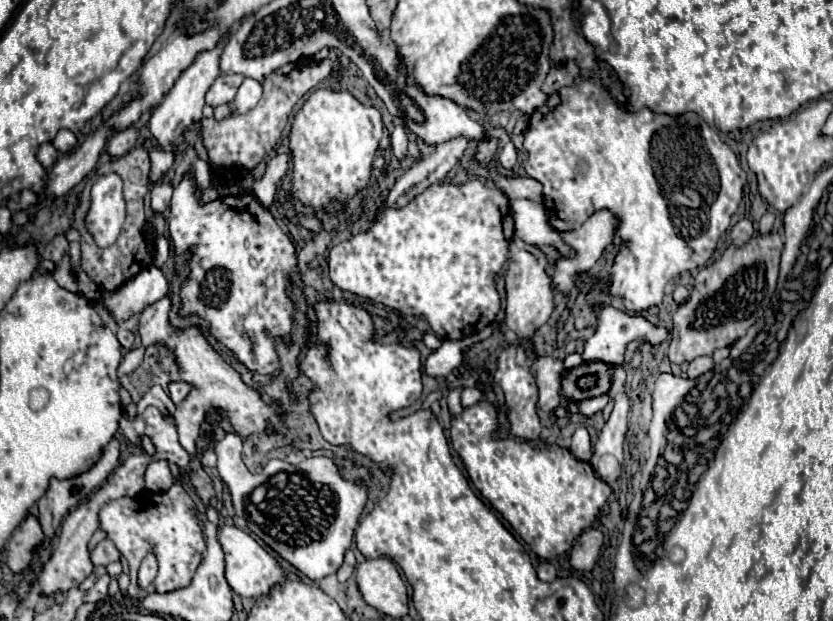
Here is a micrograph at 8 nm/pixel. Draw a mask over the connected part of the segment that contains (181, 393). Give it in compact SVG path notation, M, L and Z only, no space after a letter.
M174 382L174 384L170 384L170 398L172 398L174 404L180 404L186 398L188 392L190 392L190 386L186 382Z

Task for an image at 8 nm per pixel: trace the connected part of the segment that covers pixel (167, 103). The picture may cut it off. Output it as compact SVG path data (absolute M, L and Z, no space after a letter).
M232 30L212 48L206 52L198 52L198 56L194 58L194 62L190 64L190 68L186 68L182 72L182 76L176 80L176 84L172 86L172 90L164 96L164 100L152 110L152 118L149 120L149 128L152 138L160 144L160 146L168 146L170 142L174 142L176 138L182 136L182 132L186 128L190 128L192 124L196 124L202 118L202 108L204 108L204 94L208 92L208 88L214 84L216 76L220 74L220 54L222 48L226 44L226 40L232 36Z

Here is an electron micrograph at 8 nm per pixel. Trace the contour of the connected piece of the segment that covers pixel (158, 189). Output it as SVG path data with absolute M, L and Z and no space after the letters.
M168 182L154 184L152 190L150 190L150 208L152 208L152 212L154 214L166 212L166 208L170 204L170 198L172 198L172 186Z

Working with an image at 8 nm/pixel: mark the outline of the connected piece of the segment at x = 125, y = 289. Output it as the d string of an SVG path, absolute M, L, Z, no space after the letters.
M150 264L140 274L136 274L126 284L122 284L118 290L114 290L108 296L102 296L100 302L108 312L108 316L114 322L122 324L130 316L140 314L146 306L164 298L166 294L168 294L166 276L162 274L160 268Z

